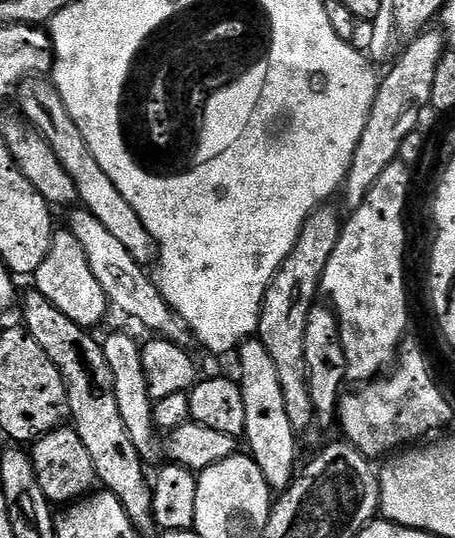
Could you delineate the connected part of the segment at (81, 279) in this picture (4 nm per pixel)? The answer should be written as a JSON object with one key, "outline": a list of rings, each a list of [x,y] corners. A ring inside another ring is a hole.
{"outline":[[[69,231],[52,232],[49,255],[45,255],[41,267],[37,267],[33,281],[38,293],[45,295],[45,299],[49,299],[49,303],[53,303],[53,307],[57,307],[61,315],[69,315],[69,319],[73,319],[73,323],[77,323],[82,329],[94,330],[94,325],[101,324],[103,316],[109,310],[105,291],[101,291],[101,283],[97,283],[89,268],[89,259],[85,259],[85,247],[81,247],[81,243],[77,243],[77,239]]]}

